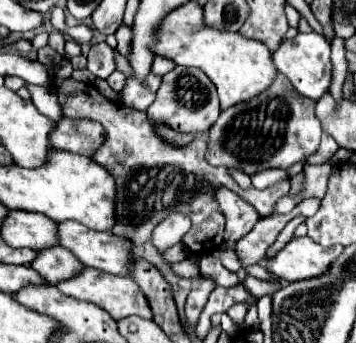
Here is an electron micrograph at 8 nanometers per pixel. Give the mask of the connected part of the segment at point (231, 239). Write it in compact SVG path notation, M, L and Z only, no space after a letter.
M223 185L215 189L215 201L219 203L221 213L227 219L227 225L225 225L227 243L235 243L239 237L249 233L259 221L259 213L253 209L253 205L249 205L247 201L243 201L239 195L235 195Z

